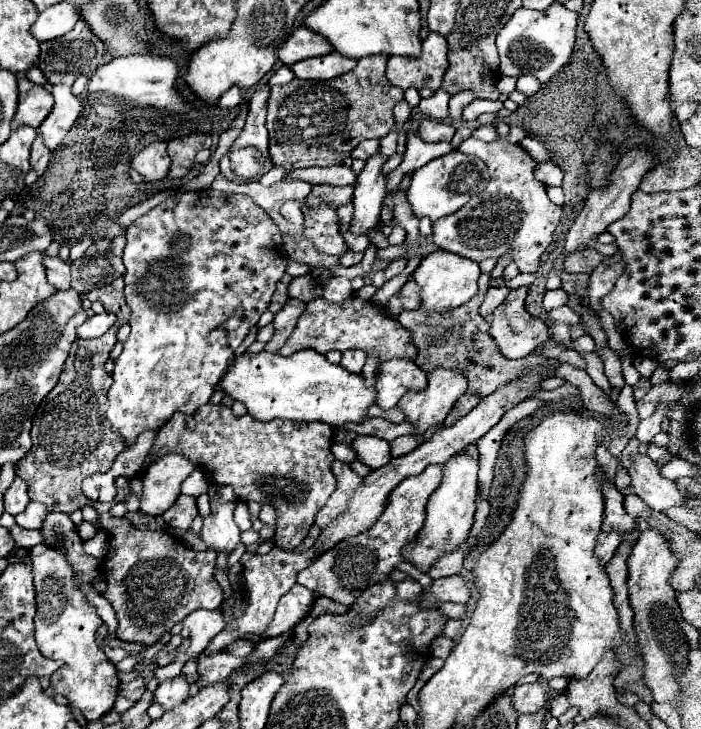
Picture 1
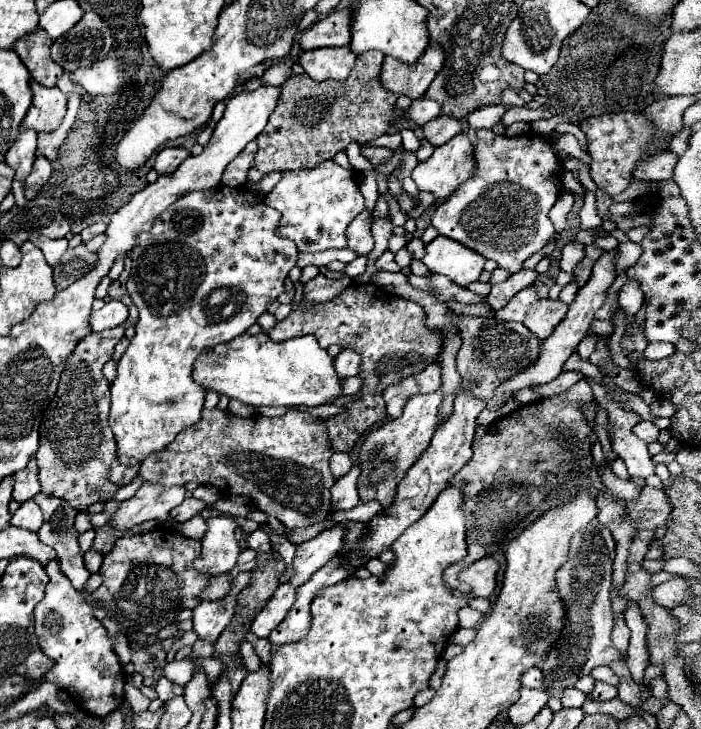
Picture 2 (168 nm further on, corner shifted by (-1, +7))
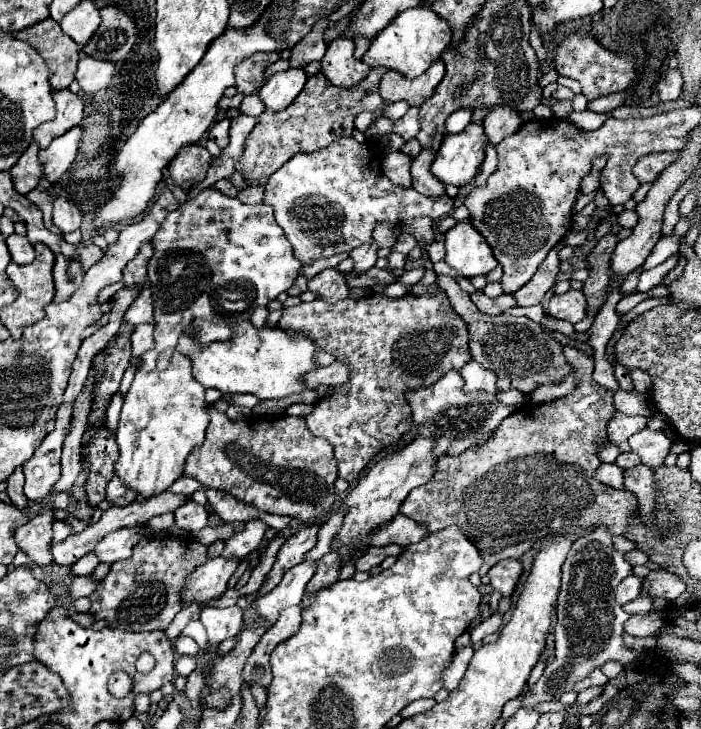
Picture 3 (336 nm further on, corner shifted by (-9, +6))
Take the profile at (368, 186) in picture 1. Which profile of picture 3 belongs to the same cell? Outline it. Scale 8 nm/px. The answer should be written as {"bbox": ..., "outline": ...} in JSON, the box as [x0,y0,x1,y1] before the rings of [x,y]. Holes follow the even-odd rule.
{"bbox":[349,243,379,273],"outline":[[[367,243],[367,245],[361,245],[361,247],[353,249],[349,253],[349,257],[355,263],[353,271],[355,273],[365,273],[367,269],[371,269],[377,263],[377,249],[379,249],[377,243]]]}

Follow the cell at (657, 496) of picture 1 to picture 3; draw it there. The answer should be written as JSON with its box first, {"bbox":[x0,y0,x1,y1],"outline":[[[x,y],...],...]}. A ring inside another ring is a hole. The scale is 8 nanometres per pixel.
{"bbox":[607,413,647,449],"outline":[[[615,413],[607,425],[607,435],[609,435],[609,441],[615,443],[619,449],[629,449],[629,443],[627,439],[645,429],[647,425],[647,417],[631,417],[631,415],[625,415],[625,413]]]}

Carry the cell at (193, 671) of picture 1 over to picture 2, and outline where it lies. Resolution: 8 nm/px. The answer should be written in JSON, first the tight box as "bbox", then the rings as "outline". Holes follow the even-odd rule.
{"bbox":[155,677,184,703],"outline":[[[161,677],[157,684],[155,685],[155,690],[158,695],[158,699],[160,699],[163,703],[167,702],[171,698],[175,696],[180,696],[184,694],[184,687],[172,683],[166,677]]]}

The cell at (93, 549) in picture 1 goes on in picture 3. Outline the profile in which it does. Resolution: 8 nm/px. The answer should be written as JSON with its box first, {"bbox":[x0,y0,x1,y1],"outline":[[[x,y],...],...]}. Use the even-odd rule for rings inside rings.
{"bbox":[69,577,97,597],"outline":[[[75,577],[69,585],[69,595],[71,597],[89,597],[95,591],[97,583],[91,577]]]}

